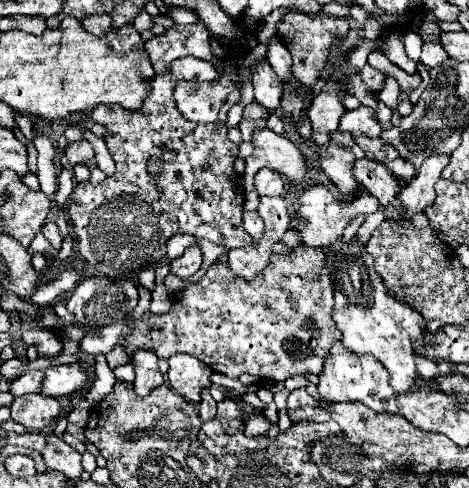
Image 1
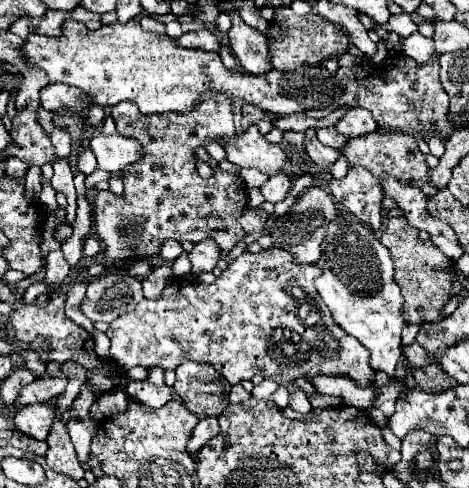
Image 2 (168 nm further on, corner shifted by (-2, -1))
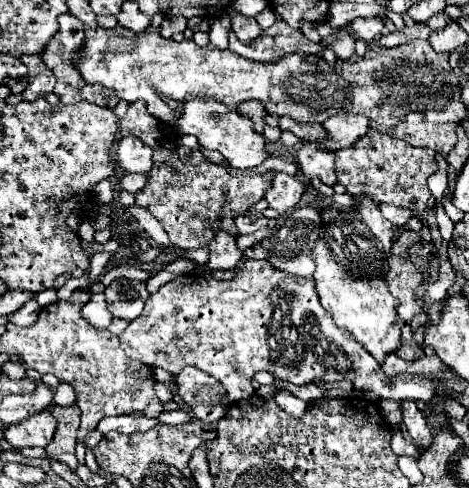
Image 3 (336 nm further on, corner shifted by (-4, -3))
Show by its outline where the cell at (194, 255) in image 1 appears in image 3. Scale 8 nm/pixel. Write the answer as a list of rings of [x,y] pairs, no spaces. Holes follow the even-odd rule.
[[[219,231],[209,243],[209,249],[209,269],[233,269],[243,257],[241,249],[237,247],[237,237],[229,235],[227,231]]]

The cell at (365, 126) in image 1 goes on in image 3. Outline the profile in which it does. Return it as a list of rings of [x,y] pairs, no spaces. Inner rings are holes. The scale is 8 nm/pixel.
[[[339,113],[323,121],[323,127],[329,137],[327,151],[339,151],[343,147],[349,147],[369,131],[369,119],[365,115]]]

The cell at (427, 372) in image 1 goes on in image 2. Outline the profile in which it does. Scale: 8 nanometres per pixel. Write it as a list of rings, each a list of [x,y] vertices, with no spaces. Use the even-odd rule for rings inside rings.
[[[413,343],[413,345],[409,345],[407,349],[403,349],[403,353],[405,353],[405,357],[415,365],[415,367],[425,367],[425,365],[429,365],[429,363],[433,363],[433,359],[431,359],[431,355],[423,349],[423,347],[419,347],[419,343]]]

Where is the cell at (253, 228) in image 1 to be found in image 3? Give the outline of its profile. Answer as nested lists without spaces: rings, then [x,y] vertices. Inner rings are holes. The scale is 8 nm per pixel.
[[[241,213],[235,215],[235,227],[239,233],[255,233],[257,229],[265,227],[269,219],[265,219],[263,215],[251,215],[251,213]]]

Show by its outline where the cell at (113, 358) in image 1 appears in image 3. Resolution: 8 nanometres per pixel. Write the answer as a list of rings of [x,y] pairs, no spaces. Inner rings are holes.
[[[77,405],[71,407],[53,407],[53,417],[57,419],[57,431],[53,441],[45,447],[49,457],[55,457],[67,463],[73,471],[77,469],[75,457],[75,443],[77,443],[77,429],[79,429],[79,409]]]

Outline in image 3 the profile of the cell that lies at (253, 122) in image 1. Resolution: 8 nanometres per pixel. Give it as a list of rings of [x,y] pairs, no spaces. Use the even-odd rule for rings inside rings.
[[[245,101],[237,107],[241,111],[241,115],[249,117],[253,121],[253,129],[257,129],[259,133],[263,133],[263,127],[265,127],[265,109],[261,107],[261,103],[257,101]]]

